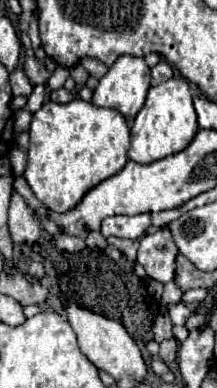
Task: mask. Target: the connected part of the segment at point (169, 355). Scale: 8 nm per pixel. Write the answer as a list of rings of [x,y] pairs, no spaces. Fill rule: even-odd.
[[[174,338],[164,340],[164,342],[160,344],[160,358],[162,358],[168,366],[172,366],[172,364],[176,362],[176,354],[178,354],[178,344],[176,344]]]

